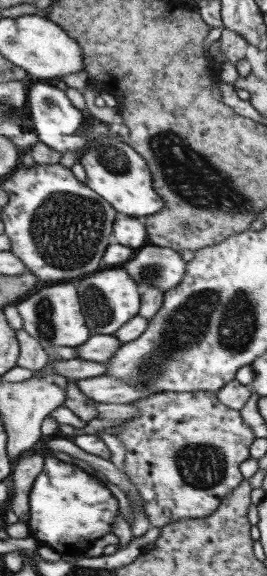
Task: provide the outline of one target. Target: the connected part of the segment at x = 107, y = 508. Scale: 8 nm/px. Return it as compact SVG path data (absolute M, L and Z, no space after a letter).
M46 455L43 457L43 468L42 471L35 477L35 480L32 482L32 487L30 488L28 494L28 531L32 531L30 535L34 537L34 540L38 542L40 545L48 546L52 550L57 551L60 555L72 555L78 556L82 555L89 547L92 545L94 540L97 540L99 537L110 535L110 527L112 527L115 522L115 515L117 513L117 503L116 498L112 495L112 493L104 486L104 483L96 480L95 476L82 466L81 464L68 464L54 458L53 455Z

